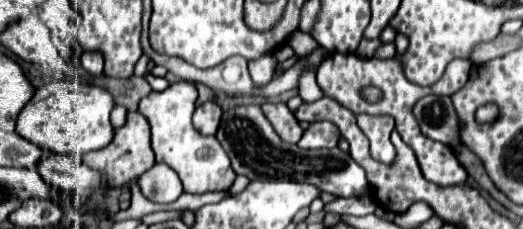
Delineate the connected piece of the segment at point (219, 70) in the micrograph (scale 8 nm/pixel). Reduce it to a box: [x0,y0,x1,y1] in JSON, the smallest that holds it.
[144,44,256,96]

